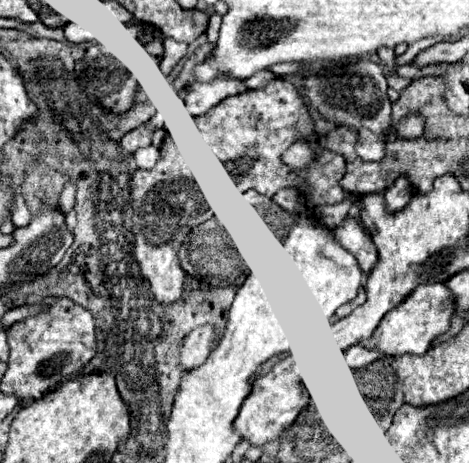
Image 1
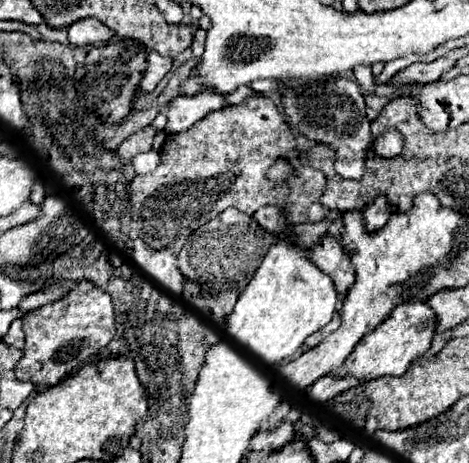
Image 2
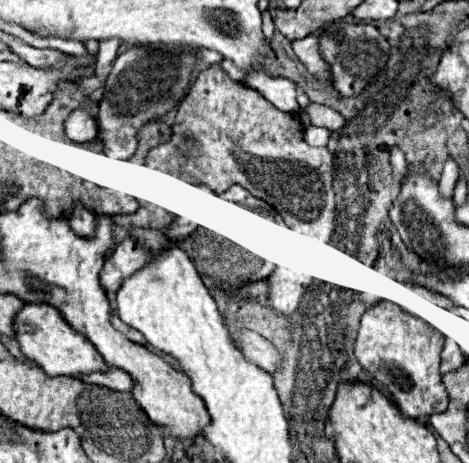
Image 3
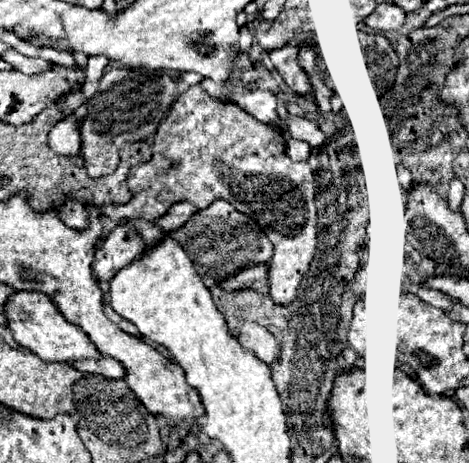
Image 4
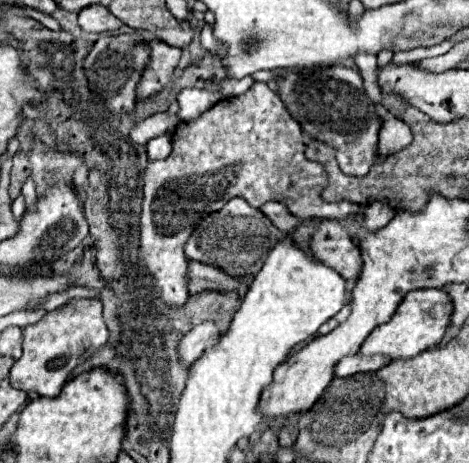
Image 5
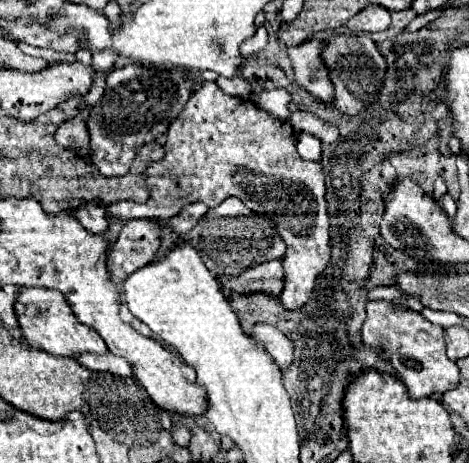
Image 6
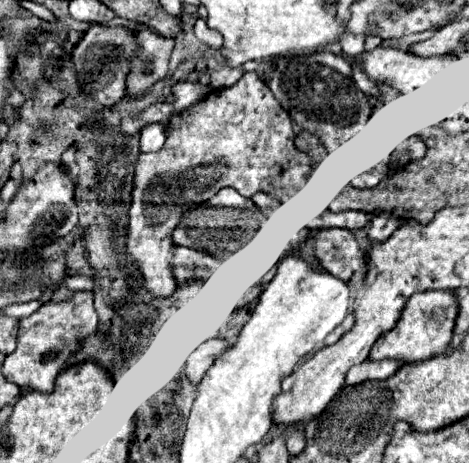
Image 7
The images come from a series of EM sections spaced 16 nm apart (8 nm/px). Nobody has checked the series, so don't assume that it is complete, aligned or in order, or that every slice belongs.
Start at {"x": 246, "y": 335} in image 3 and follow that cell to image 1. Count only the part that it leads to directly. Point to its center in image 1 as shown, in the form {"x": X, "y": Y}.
{"x": 194, "y": 350}

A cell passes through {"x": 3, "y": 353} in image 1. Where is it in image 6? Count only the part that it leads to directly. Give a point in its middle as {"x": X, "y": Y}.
{"x": 461, "y": 343}

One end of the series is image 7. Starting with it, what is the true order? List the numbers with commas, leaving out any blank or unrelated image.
7, 6, 5, 4, 3, 2, 1

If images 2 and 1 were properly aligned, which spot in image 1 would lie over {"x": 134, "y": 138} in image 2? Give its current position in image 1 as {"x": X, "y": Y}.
{"x": 136, "y": 132}

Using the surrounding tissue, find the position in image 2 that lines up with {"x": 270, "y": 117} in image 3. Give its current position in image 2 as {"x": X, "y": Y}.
{"x": 196, "y": 136}

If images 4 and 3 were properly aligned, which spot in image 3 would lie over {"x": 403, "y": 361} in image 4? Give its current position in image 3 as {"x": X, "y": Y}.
{"x": 380, "y": 380}

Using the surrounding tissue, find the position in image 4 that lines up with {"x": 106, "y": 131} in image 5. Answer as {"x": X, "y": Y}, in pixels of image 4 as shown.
{"x": 348, "y": 133}

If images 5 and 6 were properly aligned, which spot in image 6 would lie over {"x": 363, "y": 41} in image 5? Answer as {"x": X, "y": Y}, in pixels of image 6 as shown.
{"x": 105, "y": 41}

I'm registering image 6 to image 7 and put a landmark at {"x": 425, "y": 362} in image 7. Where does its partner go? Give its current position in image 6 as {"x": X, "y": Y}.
{"x": 49, "y": 355}

